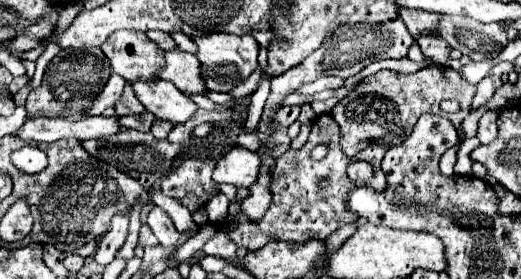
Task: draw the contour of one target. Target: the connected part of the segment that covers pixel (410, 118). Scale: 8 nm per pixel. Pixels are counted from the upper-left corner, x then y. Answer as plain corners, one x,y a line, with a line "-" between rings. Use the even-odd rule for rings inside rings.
429,65
411,75
401,75
389,69
369,75
347,99
337,103
331,111
331,117
341,129
341,151
353,157
367,143
385,143
389,147
395,147
397,143
403,143
403,139
409,137
409,129
415,125
421,113
437,113
441,117
447,117
461,135
461,123
469,115
473,93
475,87
471,87
461,77
461,73
439,65
-
443,99
457,99
461,103
461,111
443,113
439,109
439,103

